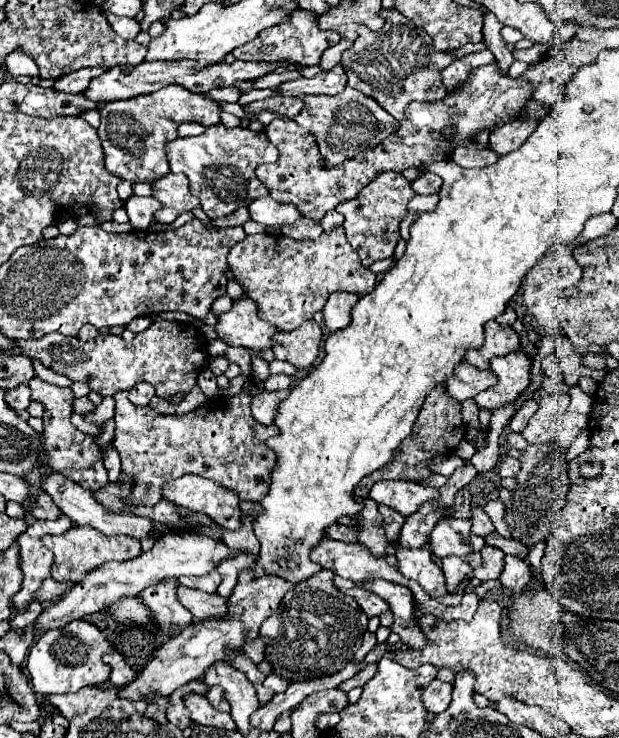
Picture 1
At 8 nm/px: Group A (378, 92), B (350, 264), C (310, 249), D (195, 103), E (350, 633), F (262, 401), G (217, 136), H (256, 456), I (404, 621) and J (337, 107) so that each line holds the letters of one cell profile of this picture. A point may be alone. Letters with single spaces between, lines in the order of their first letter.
A
B C
D
E
F
G
H
I
J

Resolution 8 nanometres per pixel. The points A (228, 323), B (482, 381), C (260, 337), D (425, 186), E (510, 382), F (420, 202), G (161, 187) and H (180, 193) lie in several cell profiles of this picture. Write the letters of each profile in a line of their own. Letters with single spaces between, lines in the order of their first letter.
A C
B
D
E
F
G H

